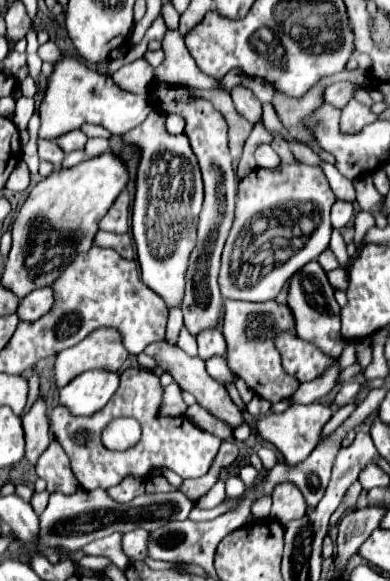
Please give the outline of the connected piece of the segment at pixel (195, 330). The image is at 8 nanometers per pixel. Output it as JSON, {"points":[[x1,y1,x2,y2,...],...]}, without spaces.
{"points":[[152,83,150,99,154,101,154,107,160,109,162,113,178,113,186,119,184,133,190,137,190,145,198,157,204,177,206,197,198,223,198,243,190,255,190,265,186,273,186,295,182,303,184,327,190,331,192,337,198,337,202,331,218,327,222,315,222,303,224,303,218,289,218,269,220,269,220,253,232,227,234,199,236,199,236,175,228,151,228,125,222,113,216,111,208,101,196,99,180,87]]}

